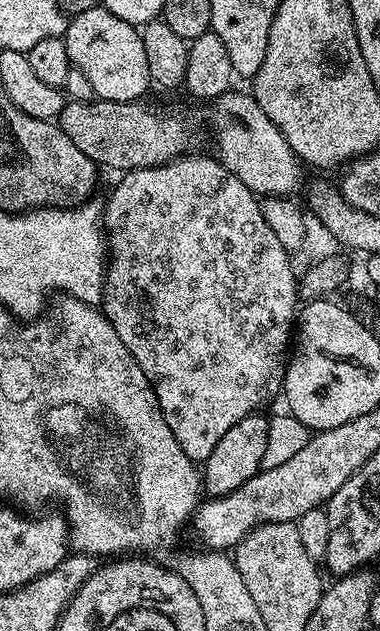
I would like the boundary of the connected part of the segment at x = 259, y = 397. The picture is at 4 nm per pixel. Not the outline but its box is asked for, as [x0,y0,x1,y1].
[103,152,299,464]

